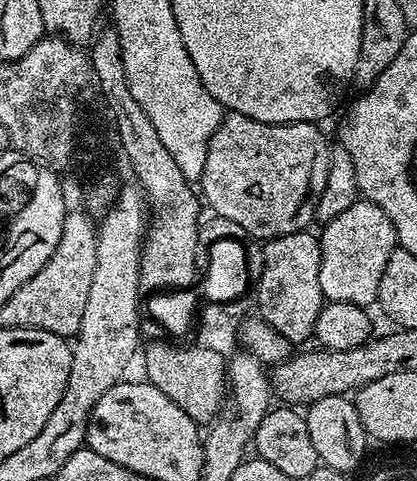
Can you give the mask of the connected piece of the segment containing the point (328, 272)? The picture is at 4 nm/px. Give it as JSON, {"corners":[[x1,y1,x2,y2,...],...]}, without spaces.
{"corners":[[358,200,350,204,350,208,342,212,342,216,334,216,334,220,330,220,321,230,324,231,319,231,318,234,320,239,318,284,325,299,330,302,371,307,378,296,378,284,382,280,386,260,390,260,390,252,398,248,390,216,386,216,386,212,378,208,378,204]]}

